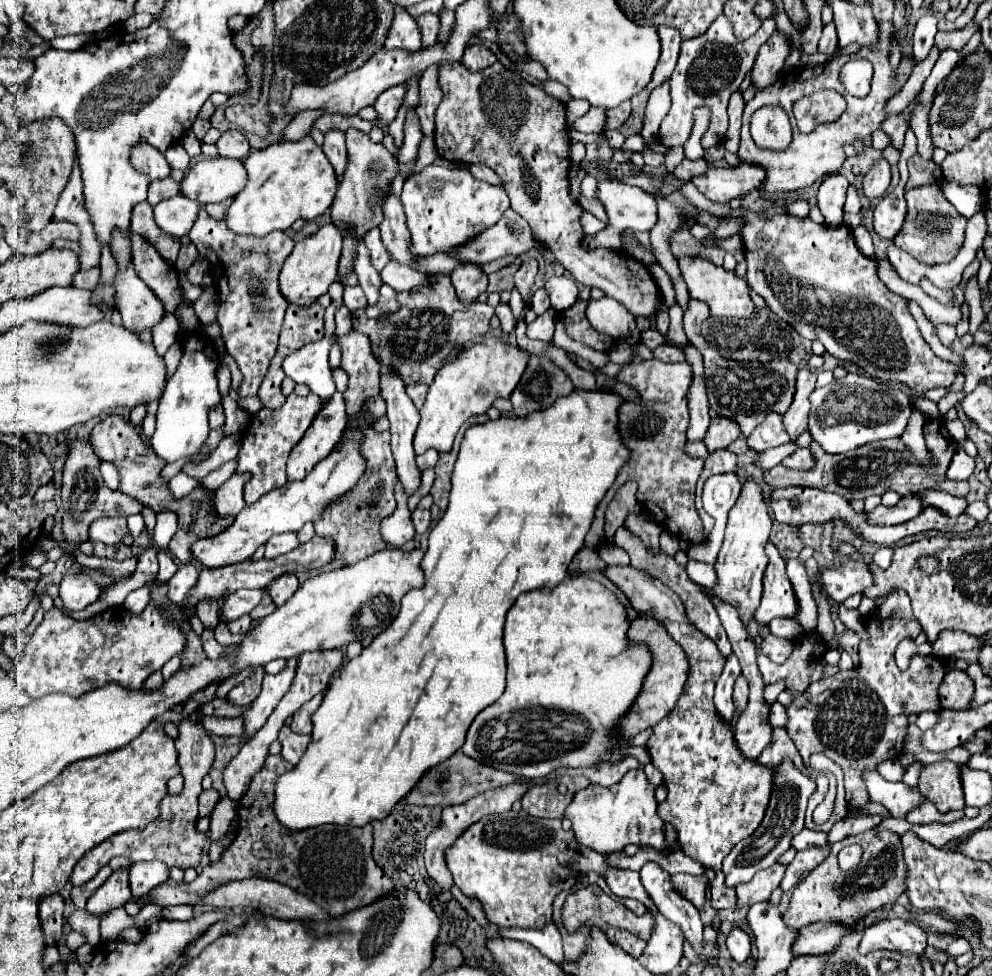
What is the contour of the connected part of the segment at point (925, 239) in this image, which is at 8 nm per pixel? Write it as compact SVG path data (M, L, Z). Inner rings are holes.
M937 183L907 189L905 199L907 199L907 219L903 229L895 237L895 245L927 265L951 261L963 247L967 219L945 199Z

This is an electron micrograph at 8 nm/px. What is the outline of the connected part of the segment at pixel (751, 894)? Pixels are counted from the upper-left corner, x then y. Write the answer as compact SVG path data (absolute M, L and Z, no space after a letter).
M775 863L773 867L759 871L751 881L741 883L737 887L737 907L749 907L753 903L763 903L771 897L771 893L779 887L787 865Z

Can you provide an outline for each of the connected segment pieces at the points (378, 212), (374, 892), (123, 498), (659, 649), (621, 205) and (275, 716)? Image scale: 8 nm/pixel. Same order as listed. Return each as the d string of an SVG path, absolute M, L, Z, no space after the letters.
M355 127L345 131L347 137L347 169L343 179L339 181L339 191L335 195L331 207L333 223L343 225L343 255L339 259L339 275L353 273L355 251L371 227L377 227L383 221L383 203L391 191L391 183L399 173L399 163L393 153L385 149L383 143L375 143L369 139L367 133L361 133Z
M269 755L265 767L253 777L247 793L241 797L239 801L239 809L237 809L237 837L231 843L231 847L221 855L219 861L213 861L211 865L207 865L195 881L185 883L185 881L175 881L175 879L167 879L165 883L161 883L159 887L151 889L147 893L149 903L151 905L159 905L159 907L167 907L167 905L177 905L177 903L185 903L185 905L195 905L199 901L201 895L205 895L207 891L233 881L233 879L247 879L251 875L255 877L263 877L263 879L273 879L277 883L289 885L291 889L307 895L311 901L319 903L319 907L323 907L329 915L333 917L341 917L347 911L359 909L363 905L369 905L371 901L375 901L377 897L385 895L387 891L393 889L393 881L377 867L373 855L371 855L371 847L373 847L373 831L371 825L363 825L359 829L355 827L343 827L343 825L319 825L319 827L311 827L311 829L303 829L303 831L291 831L287 827L283 827L273 811L273 801L275 801L275 783L277 779L287 773L291 767L287 765L287 761L281 755Z
M75 439L69 445L71 453L63 469L63 489L61 489L61 501L63 501L63 537L65 543L73 549L77 549L83 541L87 541L89 525L99 517L129 517L133 513L141 513L143 505L137 499L131 499L129 495L121 491L109 489L99 471L97 471L97 455L91 449L89 439Z
M639 615L637 619L633 619L629 635L631 635L633 641L645 641L651 647L651 651L653 651L653 667L651 667L645 683L643 683L641 695L637 697L637 701L631 707L631 711L625 715L625 719L621 723L621 729L623 729L621 735L623 737L627 737L627 735L633 737L639 731L657 725L675 707L675 703L683 695L683 687L685 687L687 675L689 675L687 653L677 647L675 639L669 639L667 629L663 625L659 625L659 621L655 621L651 617L641 617Z
M603 181L597 185L597 195L615 231L639 233L651 231L657 225L657 201L641 187L621 181Z
M341 649L303 653L299 657L297 675L293 679L289 693L279 701L267 723L271 725L277 723L275 727L281 727L289 715L293 715L299 707L303 707L303 703L307 703L325 689L331 673L341 665L341 661L343 661Z

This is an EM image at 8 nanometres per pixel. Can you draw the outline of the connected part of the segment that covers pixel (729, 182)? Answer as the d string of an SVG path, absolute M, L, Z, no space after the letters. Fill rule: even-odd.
M755 165L739 167L709 167L703 175L691 179L691 183L713 203L727 203L733 197L741 197L759 187L759 179L765 173Z

